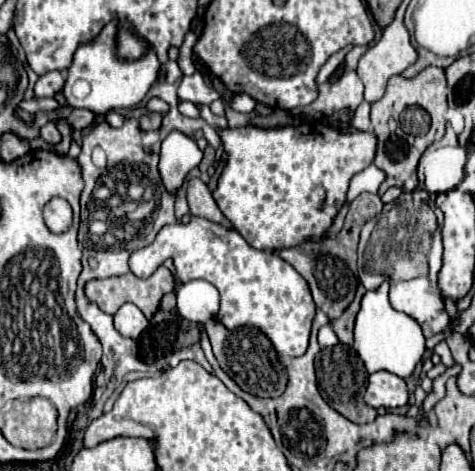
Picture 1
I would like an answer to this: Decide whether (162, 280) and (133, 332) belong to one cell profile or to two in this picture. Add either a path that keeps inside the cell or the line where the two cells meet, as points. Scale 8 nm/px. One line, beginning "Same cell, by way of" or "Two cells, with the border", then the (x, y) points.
Two cells, with the border (113, 317), (114, 314), (116, 314), (116, 312), (124, 304), (132, 303), (135, 304), (144, 313), (144, 316), (146, 316), (147, 319), (149, 319)

